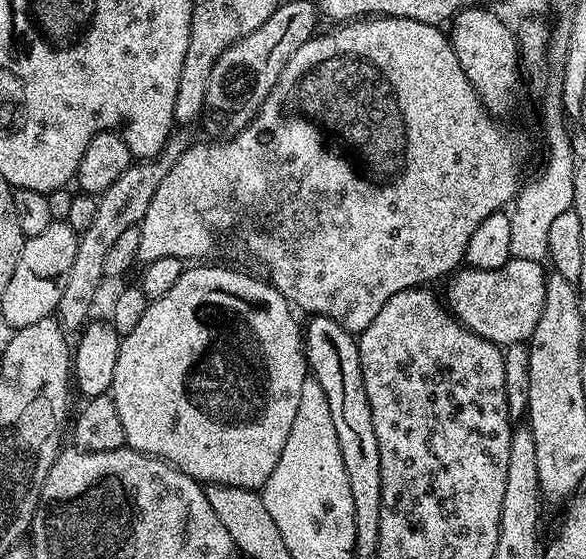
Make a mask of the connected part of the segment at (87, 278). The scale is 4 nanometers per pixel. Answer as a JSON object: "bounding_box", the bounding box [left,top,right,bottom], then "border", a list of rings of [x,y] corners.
{"bounding_box":[55,133,187,333],"border":[[[180,133],[170,135],[165,143],[165,148],[156,159],[147,159],[134,162],[97,200],[95,221],[86,231],[80,232],[75,261],[71,265],[71,274],[67,276],[67,285],[61,290],[59,305],[55,318],[66,332],[77,333],[86,323],[90,322],[93,311],[93,302],[101,291],[101,283],[105,279],[103,264],[112,243],[121,236],[126,229],[140,225],[147,213],[147,205],[151,205],[151,197],[155,197],[155,189],[159,189],[159,181],[167,177],[171,165],[179,161],[179,157],[187,150],[187,142]]]}

